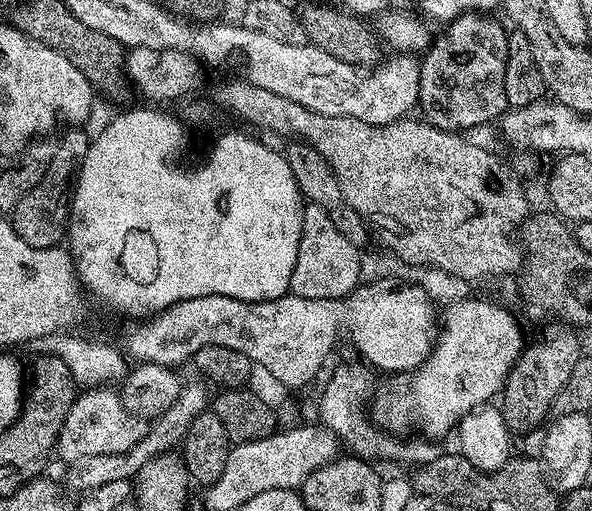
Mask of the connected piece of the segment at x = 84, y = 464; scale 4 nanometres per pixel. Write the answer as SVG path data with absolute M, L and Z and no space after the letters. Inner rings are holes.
M190 382L183 383L176 402L172 402L172 406L161 412L159 416L153 417L152 423L147 427L146 437L140 442L136 442L136 446L132 446L132 450L120 454L100 454L83 460L77 465L76 471L78 471L78 480L82 483L81 487L83 489L95 488L102 486L104 482L116 482L117 480L133 481L145 464L154 460L155 457L161 456L163 452L173 449L186 435L188 426L192 426L195 418L200 413L207 411L207 408L208 396L206 400L205 386L190 384Z

